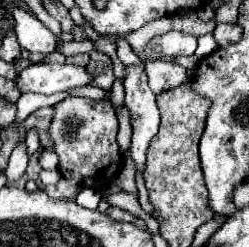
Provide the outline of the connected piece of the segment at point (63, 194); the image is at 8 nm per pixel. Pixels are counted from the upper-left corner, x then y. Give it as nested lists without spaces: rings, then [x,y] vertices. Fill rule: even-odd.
[[[68,96],[58,102],[54,112],[54,120],[50,124],[50,134],[54,136],[56,154],[60,156],[60,180],[56,186],[46,186],[46,194],[52,198],[76,198],[80,188],[106,190],[118,176],[122,158],[116,142],[118,120],[112,108],[110,96],[104,100],[90,100],[80,96]]]

